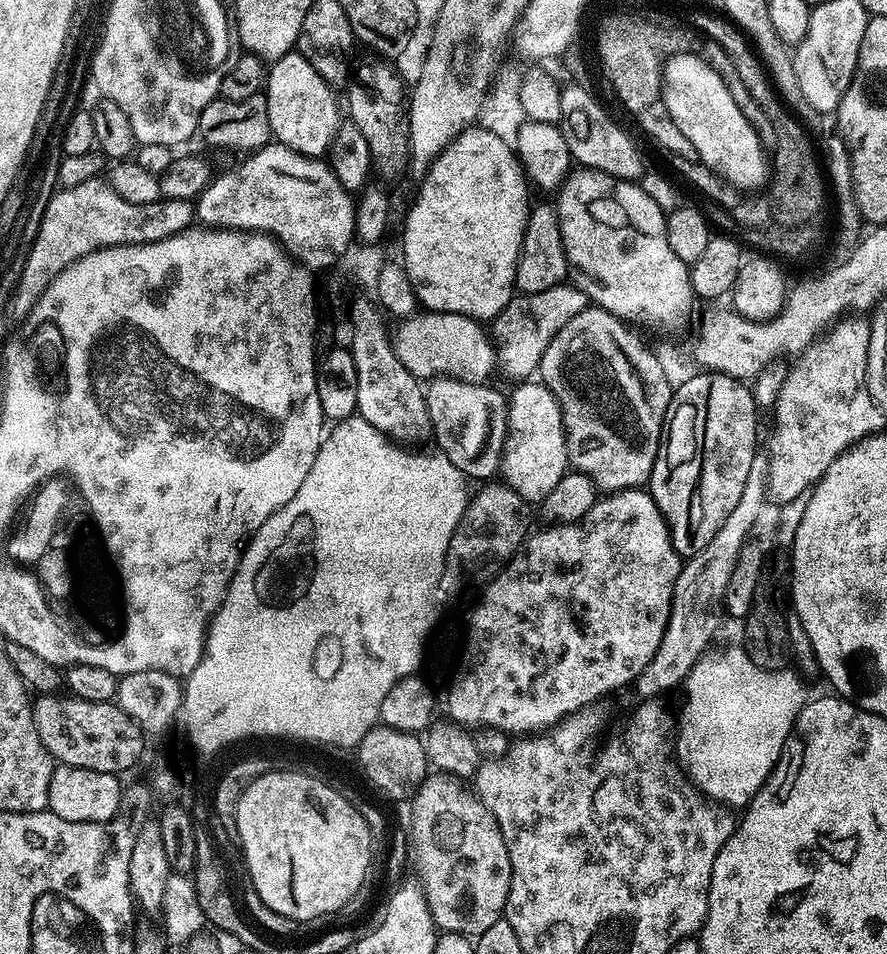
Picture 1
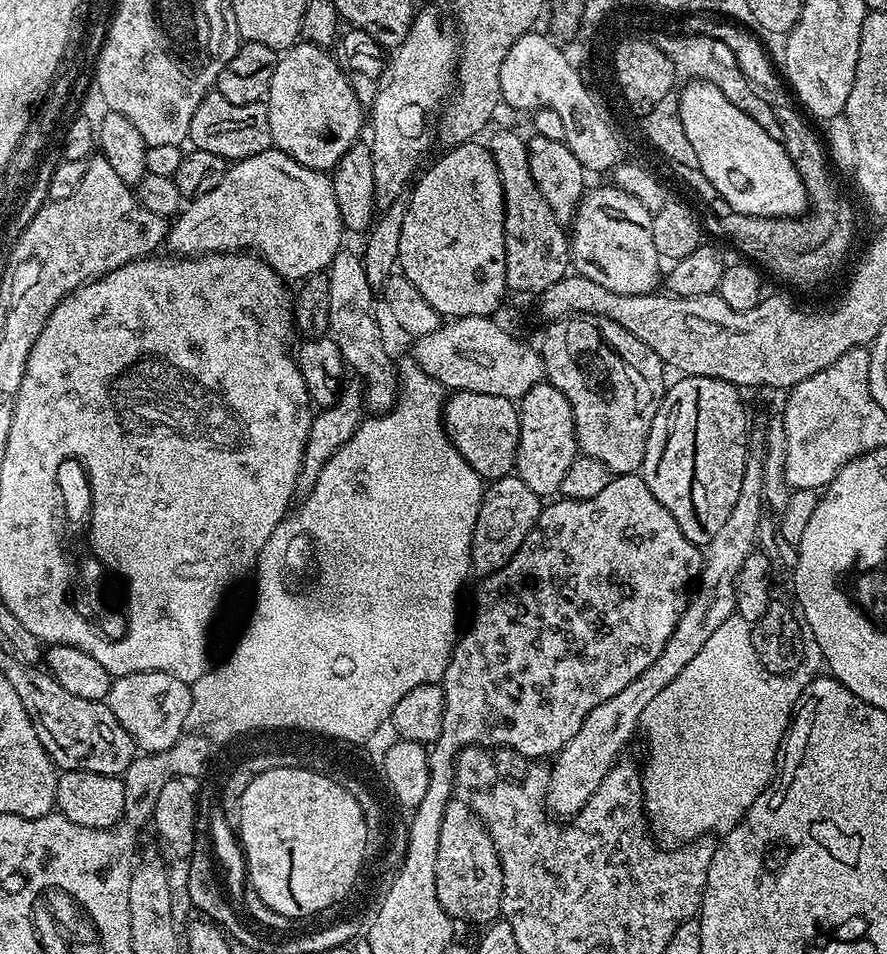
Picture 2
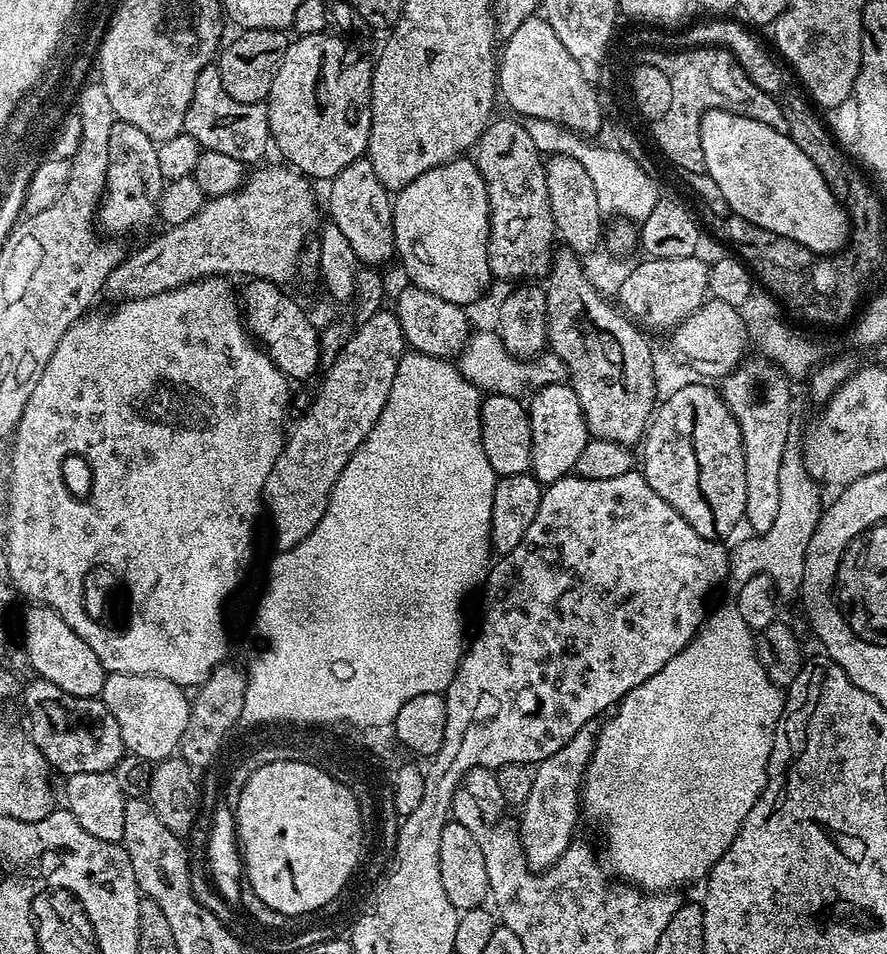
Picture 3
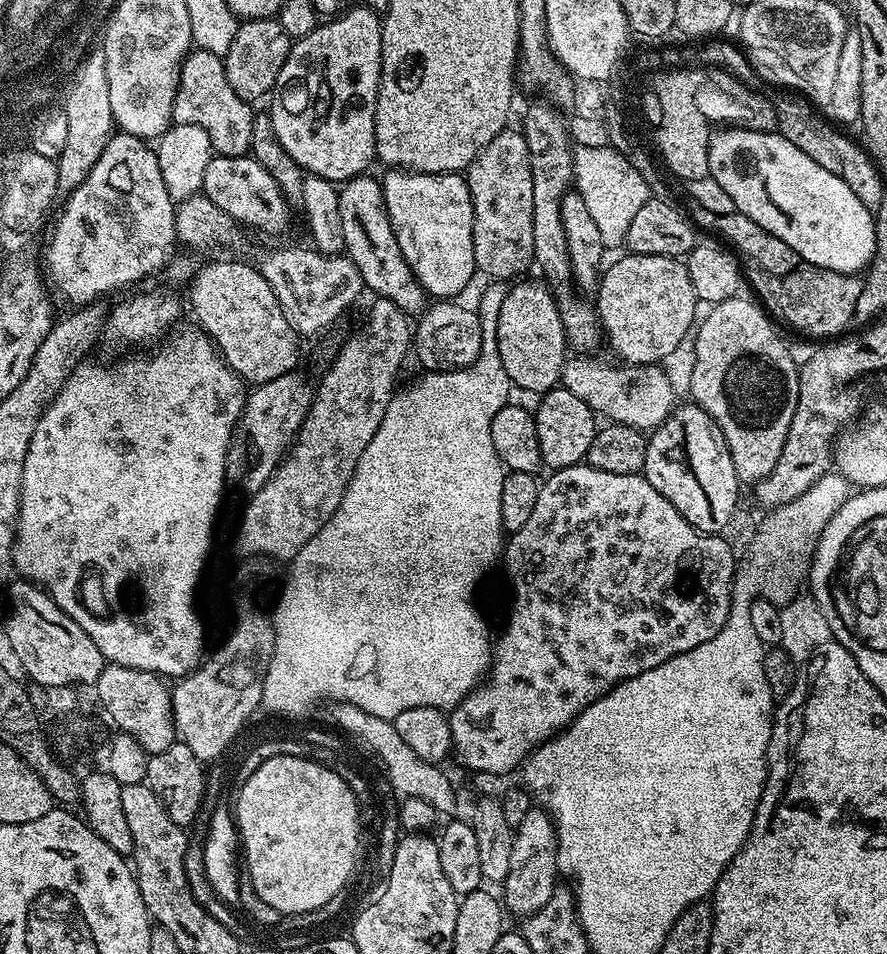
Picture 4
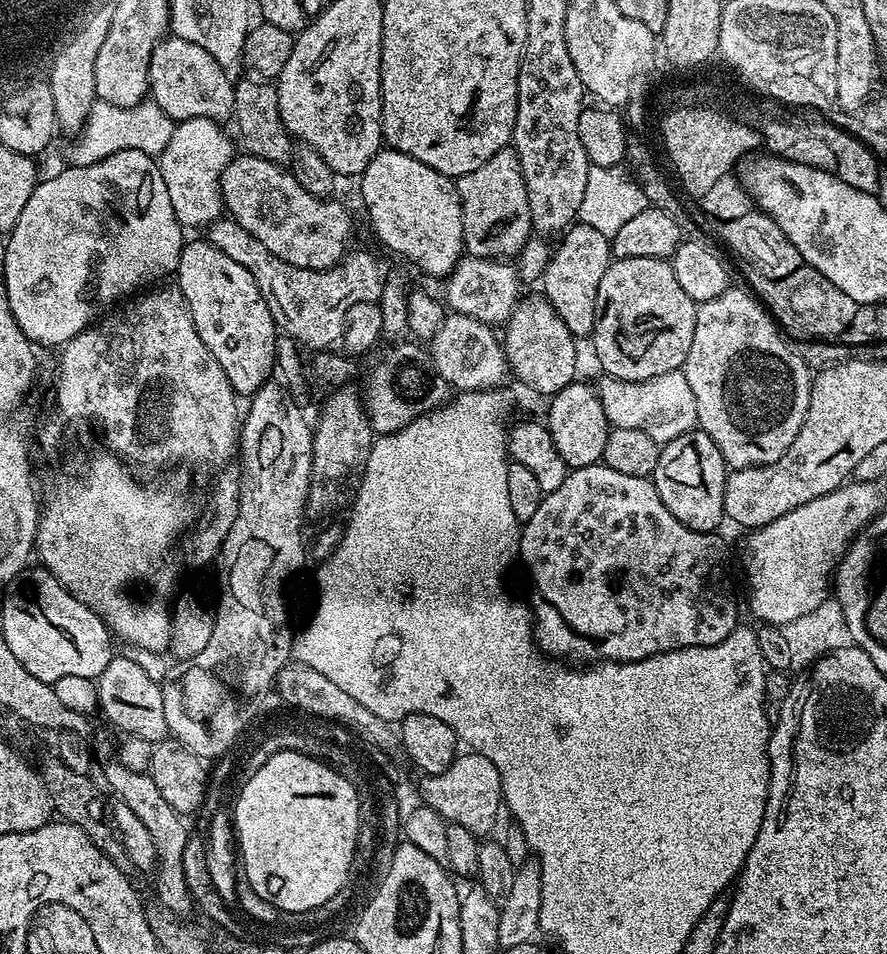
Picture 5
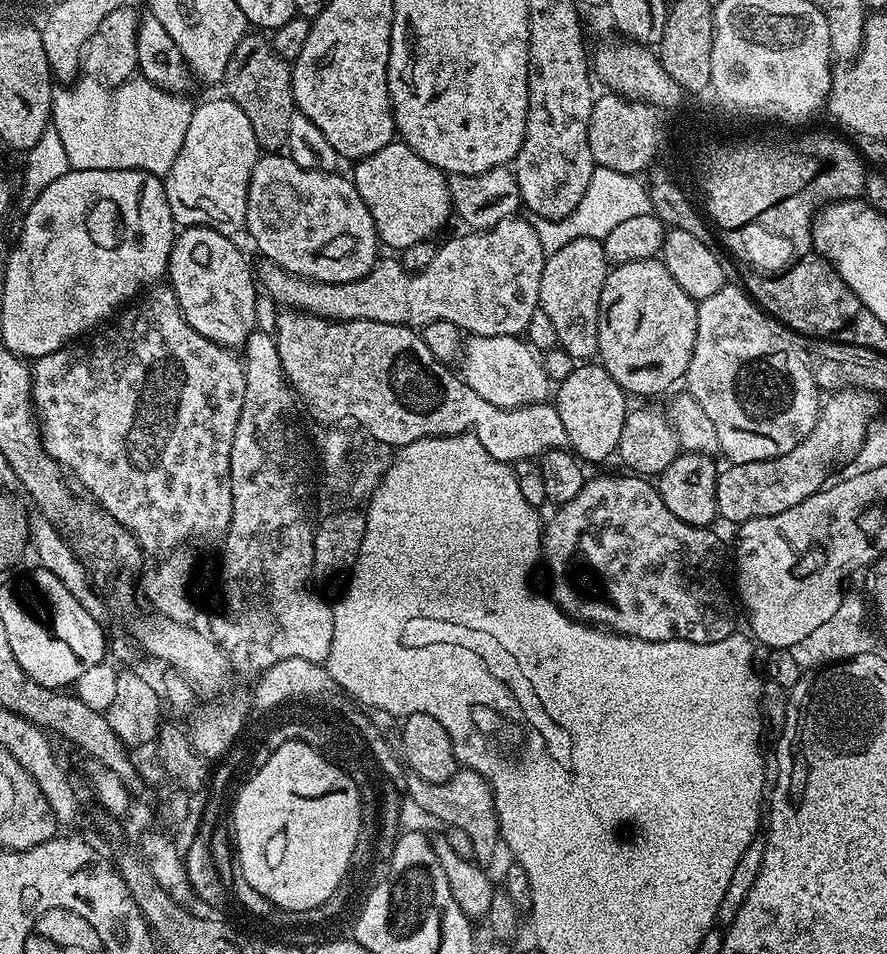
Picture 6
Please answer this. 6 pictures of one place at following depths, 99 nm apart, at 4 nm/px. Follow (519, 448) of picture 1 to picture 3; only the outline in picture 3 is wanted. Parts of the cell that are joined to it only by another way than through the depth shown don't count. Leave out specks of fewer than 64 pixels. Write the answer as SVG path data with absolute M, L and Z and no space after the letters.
M565 382L537 388L530 397L532 401L527 401L526 404L532 435L530 472L541 485L547 486L569 475L575 469L578 454L582 454L590 437L586 418L582 414L582 406L578 402L578 394L574 394L571 384Z

